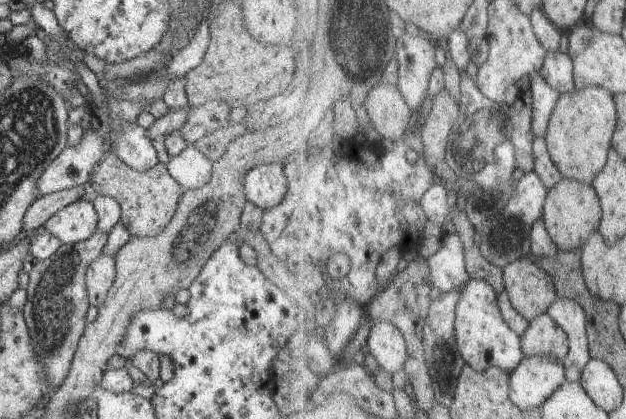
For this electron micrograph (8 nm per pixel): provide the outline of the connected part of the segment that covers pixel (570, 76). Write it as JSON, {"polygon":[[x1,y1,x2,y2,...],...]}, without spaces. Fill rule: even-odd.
{"polygon":[[549,51,542,75,562,94,575,92,578,89,576,83,576,62,570,53,563,51]]}

